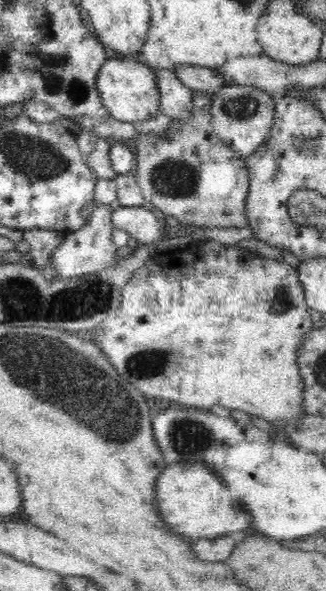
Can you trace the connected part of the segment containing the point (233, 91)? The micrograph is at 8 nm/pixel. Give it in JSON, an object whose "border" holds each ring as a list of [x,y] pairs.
{"border":[[[233,84],[213,95],[211,112],[213,131],[244,159],[253,155],[269,137],[275,120],[276,101],[261,89]]]}

